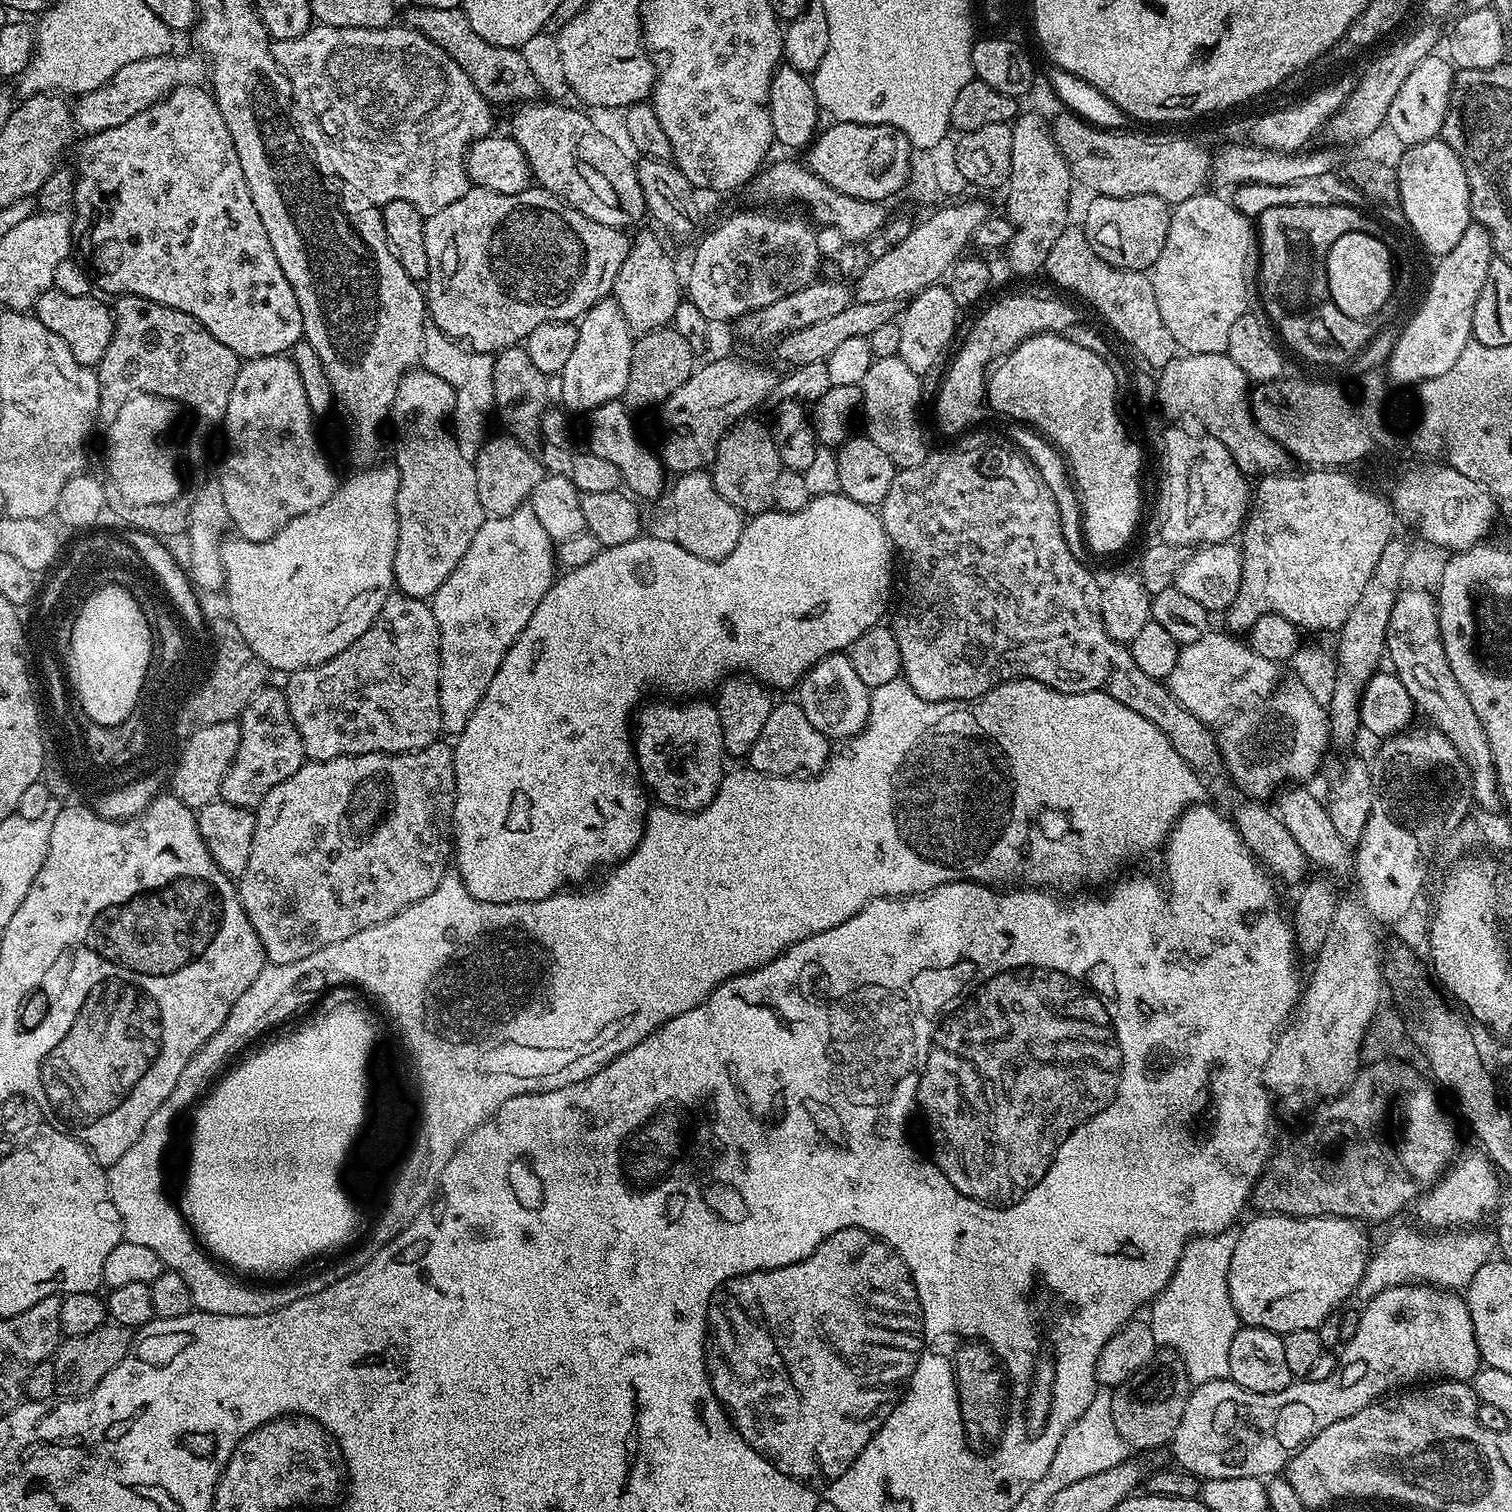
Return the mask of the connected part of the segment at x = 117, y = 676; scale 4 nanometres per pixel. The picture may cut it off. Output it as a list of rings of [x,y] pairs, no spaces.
[[[105,584],[104,587],[97,588],[76,614],[71,643],[77,651],[77,656],[72,660],[72,669],[76,672],[78,694],[84,696],[85,706],[95,716],[102,715],[107,721],[124,717],[126,706],[132,705],[134,692],[142,690],[152,663],[152,630],[139,603],[127,589],[117,584]]]

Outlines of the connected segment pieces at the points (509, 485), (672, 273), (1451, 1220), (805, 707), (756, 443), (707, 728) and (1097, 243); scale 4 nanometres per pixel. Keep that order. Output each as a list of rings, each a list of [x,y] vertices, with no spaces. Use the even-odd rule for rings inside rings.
[[[489,435],[474,457],[478,498],[489,517],[508,516],[514,510],[525,507],[534,486],[538,486],[538,482],[546,474],[546,468],[540,465],[537,453],[533,449],[522,446],[513,436],[499,435]]]
[[[640,232],[631,237],[626,262],[622,262],[618,270],[611,295],[633,333],[663,328],[673,319],[675,308],[682,301],[682,276],[676,273],[675,262],[668,257],[663,242],[654,233]]]
[[[1476,1152],[1469,1156],[1461,1155],[1431,1188],[1415,1201],[1417,1218],[1422,1223],[1429,1224],[1424,1226],[1432,1230],[1444,1230],[1449,1226],[1476,1226],[1487,1212],[1488,1215],[1495,1213],[1502,1195],[1502,1180],[1487,1155]]]
[[[835,652],[826,658],[822,658],[798,685],[800,708],[810,718],[811,724],[823,734],[836,742],[843,742],[849,736],[856,736],[870,718],[870,698],[872,693],[858,678],[850,658],[844,652]]]
[[[752,414],[725,432],[710,465],[715,489],[743,515],[753,516],[767,512],[773,505],[774,485],[778,471],[777,447],[774,446],[771,427]]]
[[[708,698],[668,703],[672,704],[645,703],[635,713],[636,762],[645,785],[651,795],[653,792],[660,799],[657,801],[663,807],[679,812],[699,812],[716,797],[726,771],[720,715],[715,703]]]
[[[1142,194],[1141,196],[1093,195],[1088,209],[1084,212],[1082,227],[1090,242],[1090,250],[1115,268],[1125,268],[1135,272],[1148,272],[1158,262],[1162,246],[1166,246],[1166,234],[1170,234],[1172,208],[1161,196]]]

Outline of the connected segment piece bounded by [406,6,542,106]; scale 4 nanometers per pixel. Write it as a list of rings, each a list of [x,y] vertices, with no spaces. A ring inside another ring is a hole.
[[[409,7],[407,27],[420,32],[430,42],[442,46],[462,70],[474,82],[474,86],[488,99],[489,104],[519,105],[521,102],[532,102],[541,95],[541,88],[535,81],[530,67],[526,66],[521,49],[507,48],[506,46],[494,46],[486,42],[486,38],[478,38],[478,34],[470,27],[470,18],[466,18],[463,7],[450,10],[434,10],[433,8]]]

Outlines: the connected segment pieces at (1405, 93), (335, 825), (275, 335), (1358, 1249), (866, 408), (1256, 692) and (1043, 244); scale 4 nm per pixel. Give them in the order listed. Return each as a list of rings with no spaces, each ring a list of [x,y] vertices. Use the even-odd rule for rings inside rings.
[[[1433,54],[1418,62],[1418,66],[1410,70],[1406,82],[1402,82],[1402,90],[1398,90],[1394,102],[1390,102],[1386,128],[1401,140],[1401,145],[1421,144],[1439,137],[1450,102],[1454,75],[1453,65],[1443,55],[1441,56]]]
[[[437,742],[425,748],[419,748],[416,752],[371,752],[370,754],[358,754],[357,756],[335,756],[329,760],[308,760],[294,774],[290,774],[290,778],[286,778],[286,782],[274,786],[274,790],[270,790],[270,794],[266,794],[266,798],[262,798],[262,802],[257,804],[254,809],[256,813],[254,842],[250,842],[250,859],[246,862],[246,870],[238,878],[240,901],[246,910],[246,918],[250,918],[250,926],[254,926],[254,930],[262,942],[267,963],[285,964],[286,962],[298,962],[301,958],[310,958],[310,954],[318,954],[318,950],[322,950],[326,946],[334,946],[334,942],[342,942],[342,938],[350,938],[350,934],[358,934],[358,930],[366,930],[370,926],[378,926],[382,922],[394,918],[399,912],[404,912],[411,904],[417,904],[419,900],[426,898],[426,894],[433,892],[438,886],[440,879],[449,871],[450,857],[454,852],[452,811],[454,810],[455,801],[456,775],[454,774],[454,752],[449,745],[447,748],[443,742]]]
[[[183,84],[167,96],[155,100],[146,110],[134,114],[130,122],[122,122],[122,126],[85,135],[83,139],[76,152],[76,164],[74,163],[71,203],[74,208],[76,206],[76,212],[74,211],[72,230],[79,240],[79,251],[80,248],[84,251],[83,259],[90,269],[95,287],[109,292],[112,298],[141,296],[150,302],[182,310],[182,314],[190,314],[195,320],[202,322],[202,326],[210,330],[210,334],[214,334],[214,338],[218,338],[222,346],[230,346],[230,350],[234,350],[234,354],[244,360],[291,353],[294,345],[304,339],[302,310],[298,310],[298,298],[294,298],[294,290],[290,282],[286,282],[286,274],[282,274],[278,258],[274,258],[274,246],[270,246],[270,238],[266,238],[266,226],[262,226],[262,218],[258,218],[258,210],[254,210],[254,198],[250,198],[246,174],[242,174],[242,162],[238,162],[238,150],[234,150],[230,130],[226,130],[226,121],[222,119],[222,110],[218,110],[215,95],[207,87]]]
[[[1256,1214],[1253,1217],[1253,1220],[1244,1229],[1239,1229],[1236,1245],[1234,1246],[1234,1258],[1230,1258],[1230,1266],[1228,1267],[1230,1302],[1234,1306],[1236,1316],[1240,1320],[1241,1325],[1249,1328],[1265,1328],[1271,1332],[1279,1332],[1281,1334],[1293,1332],[1294,1330],[1319,1329],[1320,1325],[1341,1307],[1339,1304],[1347,1296],[1349,1299],[1355,1293],[1358,1282],[1362,1278],[1364,1267],[1368,1264],[1370,1255],[1368,1236],[1364,1233],[1365,1225],[1359,1220],[1342,1218],[1341,1216],[1273,1216],[1271,1214]]]
[[[894,355],[873,359],[870,370],[866,370],[866,378],[862,378],[862,382],[859,384],[860,393],[864,395],[862,405],[863,435],[868,436],[870,442],[876,443],[890,457],[890,462],[896,464],[897,469],[918,466],[918,462],[925,460],[930,451],[930,445],[924,441],[924,432],[920,429],[920,420],[916,417],[916,407],[920,404],[920,380],[921,377],[917,372],[910,370],[910,366],[906,366],[906,362],[902,362],[899,356]]]
[[[1209,630],[1202,638],[1198,638],[1198,642],[1190,642],[1181,647],[1178,662],[1174,670],[1170,670],[1166,683],[1174,698],[1178,698],[1178,702],[1182,702],[1182,706],[1186,706],[1186,710],[1190,710],[1194,718],[1198,718],[1203,724],[1216,726],[1216,723],[1219,725],[1229,714],[1248,706],[1243,704],[1248,704],[1251,700],[1263,701],[1271,696],[1277,683],[1276,668],[1278,668],[1277,661],[1262,658],[1262,654],[1250,648],[1243,639],[1224,630],[1221,632]]]
[[[1021,111],[1011,125],[1010,178],[1008,192],[1008,221],[1015,231],[1006,247],[1008,264],[1020,276],[1040,272],[1044,260],[1050,254],[1050,246],[1058,242],[1058,234],[1069,227],[1068,199],[1072,196],[1074,181],[1066,158],[1058,150],[1052,138],[1049,121],[1044,121],[1036,112]]]

